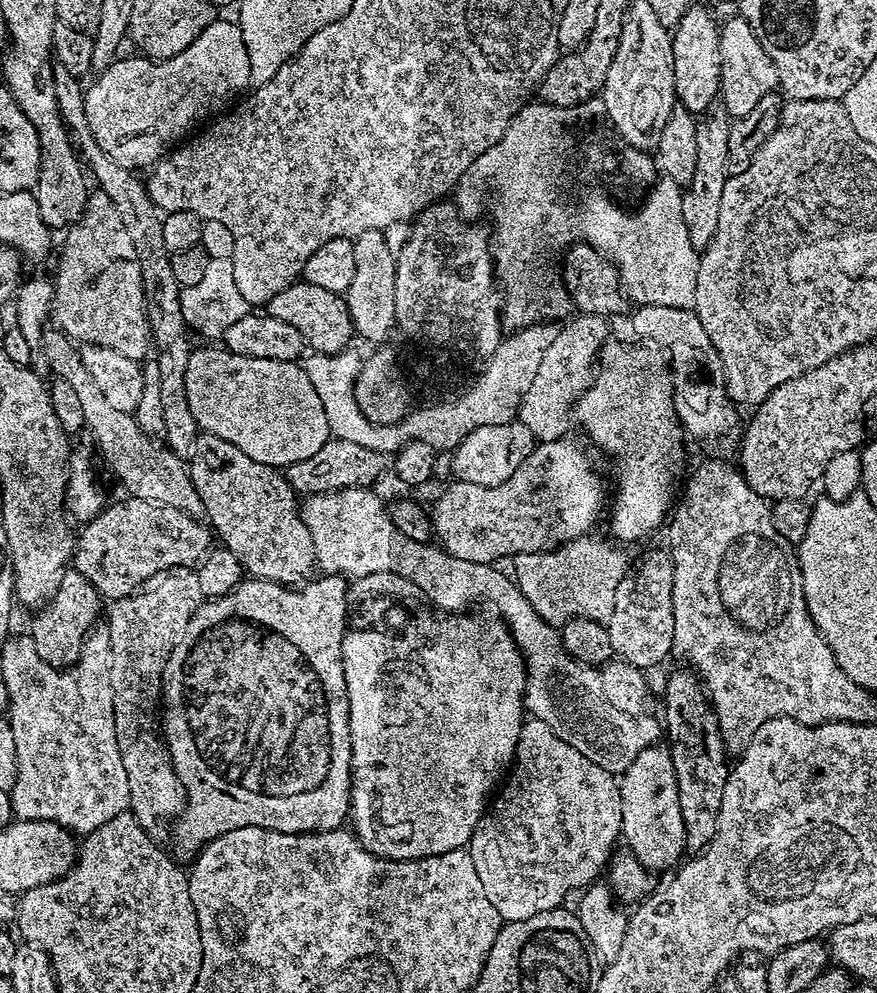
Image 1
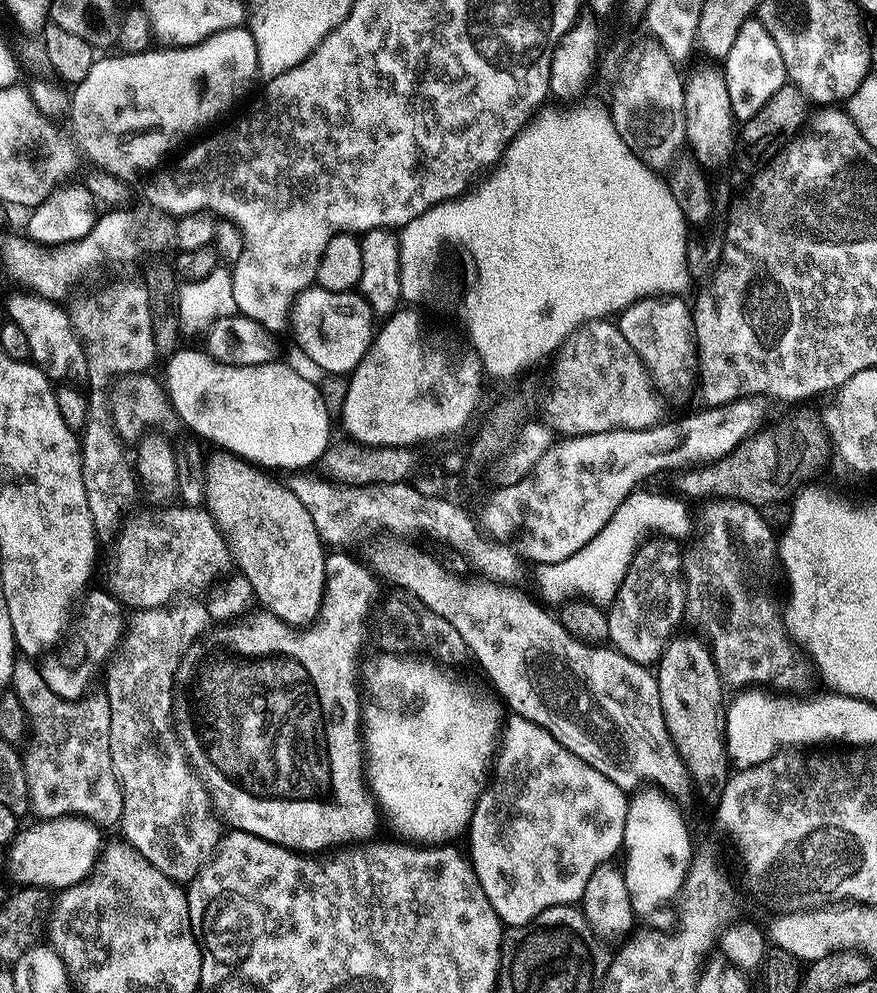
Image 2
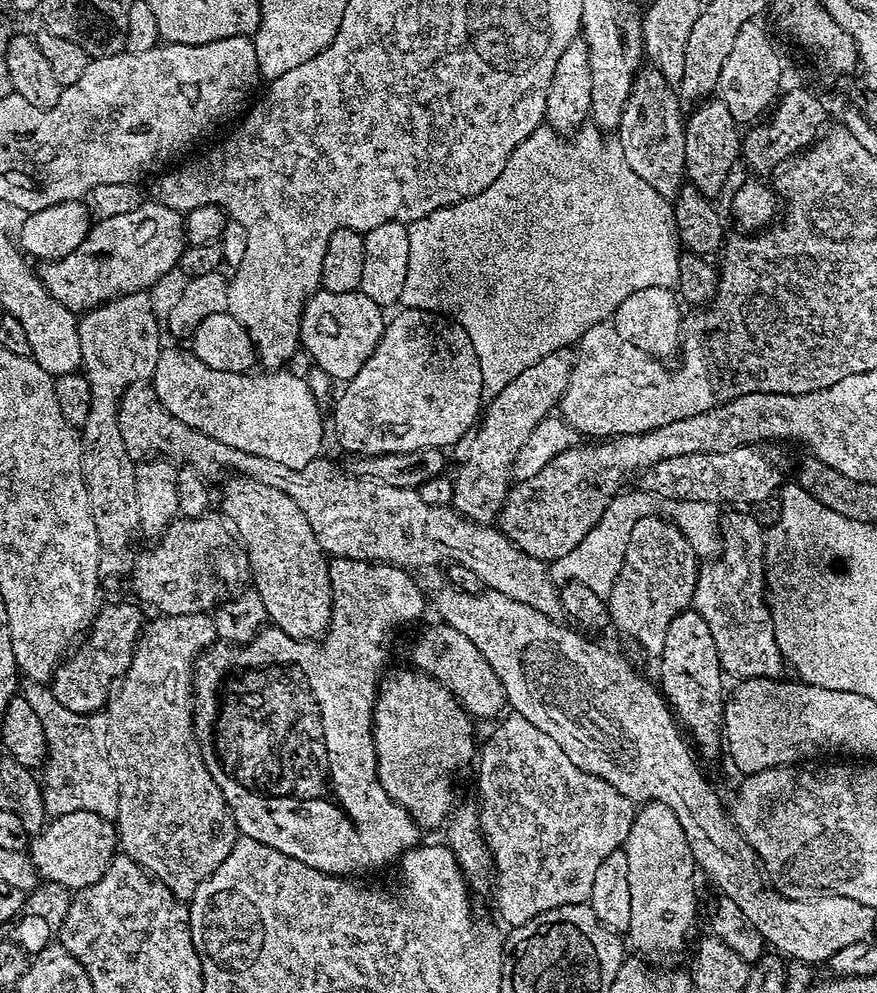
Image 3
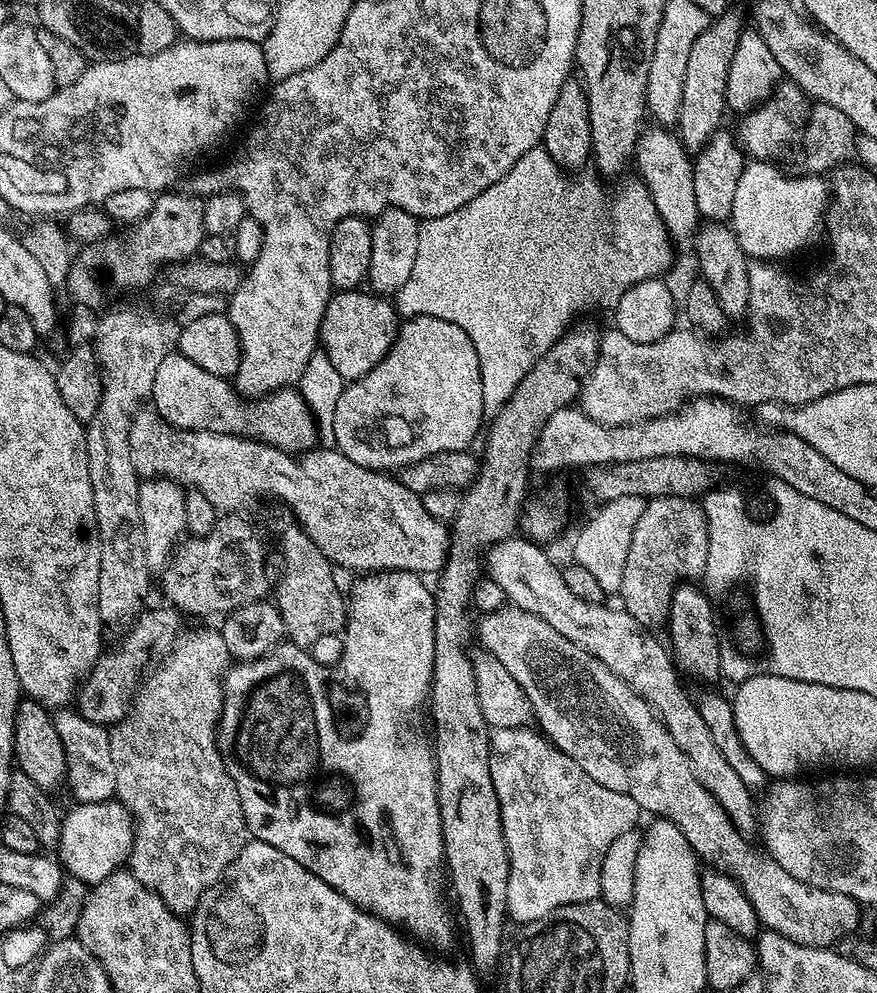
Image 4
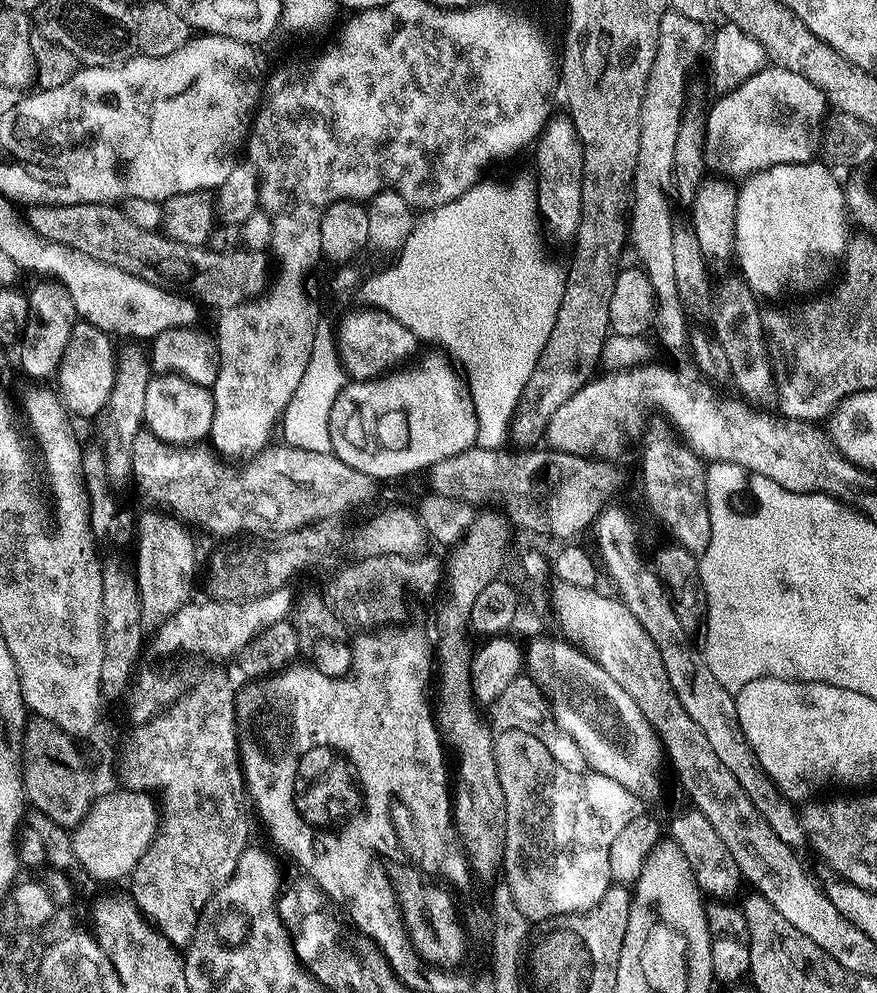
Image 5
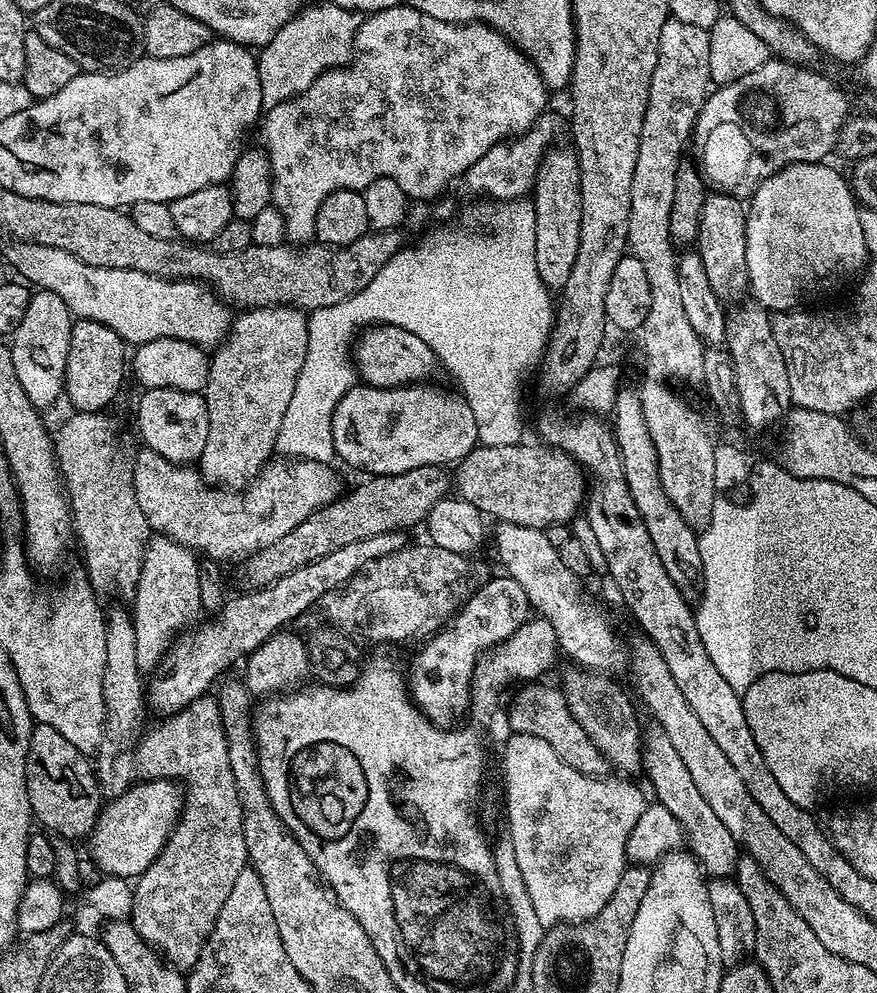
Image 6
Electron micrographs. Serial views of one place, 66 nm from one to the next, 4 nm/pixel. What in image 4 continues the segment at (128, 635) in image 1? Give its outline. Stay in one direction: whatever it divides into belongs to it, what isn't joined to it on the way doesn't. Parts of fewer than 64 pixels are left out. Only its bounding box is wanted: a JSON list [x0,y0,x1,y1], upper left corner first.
[108,627,246,918]

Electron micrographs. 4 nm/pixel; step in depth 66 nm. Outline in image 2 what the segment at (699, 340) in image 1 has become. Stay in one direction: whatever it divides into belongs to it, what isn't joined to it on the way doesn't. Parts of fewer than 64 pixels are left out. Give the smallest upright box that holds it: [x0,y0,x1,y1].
[617,297,695,394]

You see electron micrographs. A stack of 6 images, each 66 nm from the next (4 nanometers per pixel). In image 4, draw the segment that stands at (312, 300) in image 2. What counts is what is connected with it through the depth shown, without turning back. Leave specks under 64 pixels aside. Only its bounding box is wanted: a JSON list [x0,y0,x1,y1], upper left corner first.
[319,290,398,381]

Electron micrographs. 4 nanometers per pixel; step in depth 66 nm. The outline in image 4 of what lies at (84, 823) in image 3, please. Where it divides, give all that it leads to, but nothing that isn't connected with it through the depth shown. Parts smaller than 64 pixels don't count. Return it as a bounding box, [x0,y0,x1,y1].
[58,800,132,886]

